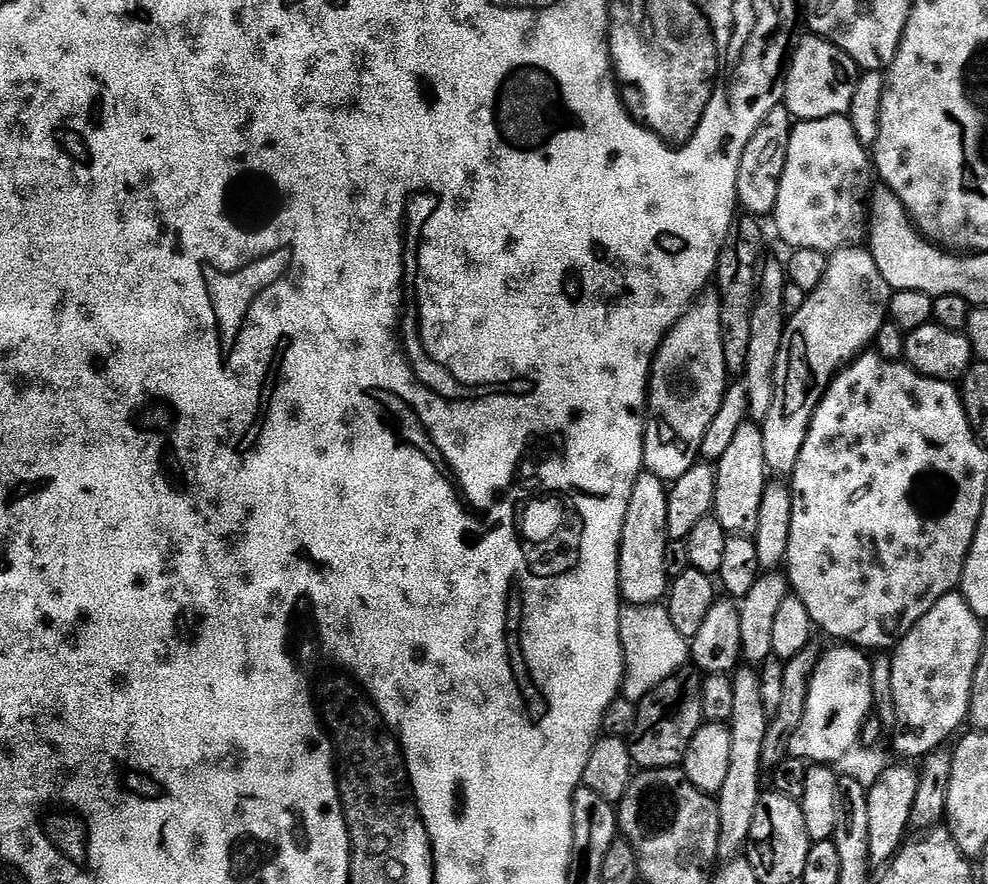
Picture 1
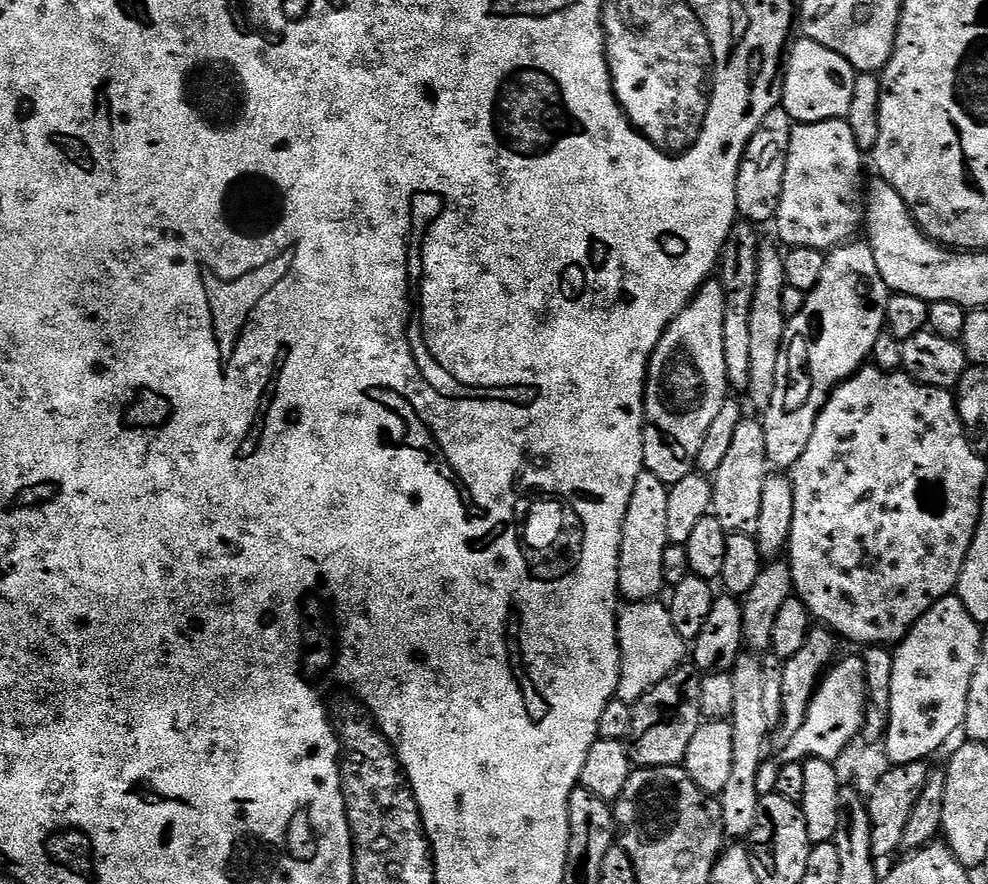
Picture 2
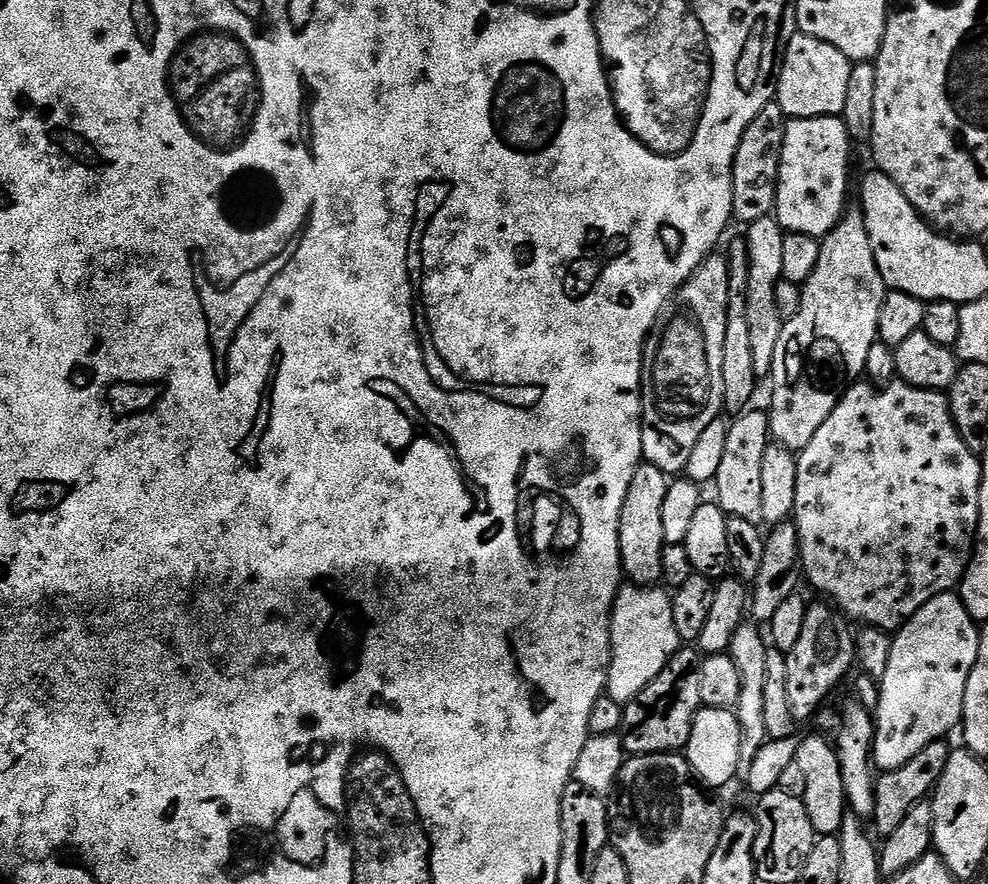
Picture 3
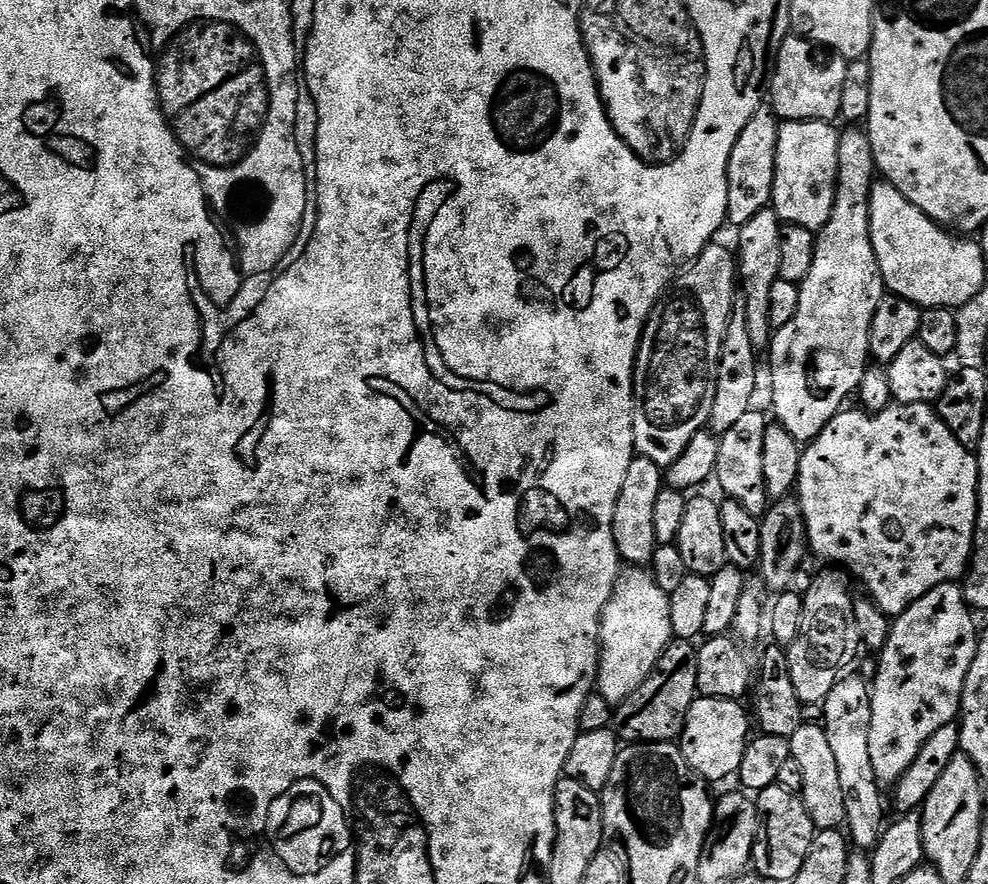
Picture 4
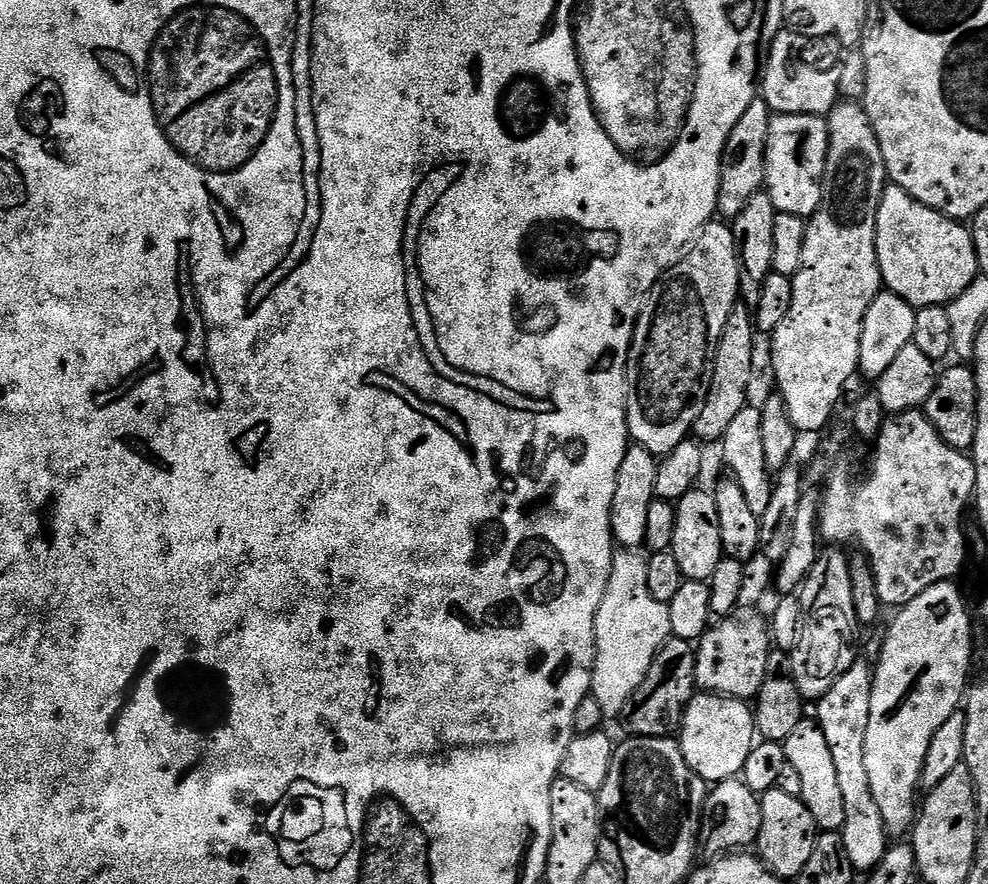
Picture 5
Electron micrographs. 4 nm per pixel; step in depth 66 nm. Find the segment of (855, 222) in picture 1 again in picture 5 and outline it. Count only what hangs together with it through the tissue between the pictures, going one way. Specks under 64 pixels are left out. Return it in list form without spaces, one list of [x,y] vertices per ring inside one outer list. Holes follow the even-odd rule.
[[[806,114],[773,115],[766,138],[764,183],[777,212],[812,217],[824,197],[824,167],[828,153],[828,121]]]

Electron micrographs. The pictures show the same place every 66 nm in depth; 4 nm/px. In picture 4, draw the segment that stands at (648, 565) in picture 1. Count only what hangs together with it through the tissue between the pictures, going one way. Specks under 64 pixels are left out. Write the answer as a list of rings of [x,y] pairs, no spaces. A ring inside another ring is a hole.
[[[635,455],[626,470],[618,502],[614,506],[614,546],[621,561],[628,566],[648,566],[652,555],[656,553],[657,542],[654,534],[654,506],[658,503],[658,494],[666,487],[666,476],[662,469],[650,458]]]

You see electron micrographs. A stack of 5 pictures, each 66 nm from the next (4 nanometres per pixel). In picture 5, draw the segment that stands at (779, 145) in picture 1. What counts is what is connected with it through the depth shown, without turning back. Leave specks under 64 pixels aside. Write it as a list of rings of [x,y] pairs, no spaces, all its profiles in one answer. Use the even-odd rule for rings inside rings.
[[[757,98],[746,106],[746,114],[738,118],[734,130],[730,130],[730,138],[726,138],[726,146],[720,163],[720,181],[718,182],[717,213],[725,221],[731,222],[746,210],[746,202],[754,198],[765,187],[764,171],[766,170],[766,138],[774,113],[763,98]]]

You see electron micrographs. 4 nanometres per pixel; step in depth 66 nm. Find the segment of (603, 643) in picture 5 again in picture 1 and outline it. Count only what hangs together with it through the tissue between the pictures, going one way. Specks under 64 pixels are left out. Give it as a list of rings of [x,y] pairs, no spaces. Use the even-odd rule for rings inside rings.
[[[663,603],[621,607],[620,645],[624,651],[622,696],[633,702],[646,698],[646,694],[662,686],[666,678],[675,676],[690,660],[689,641],[678,634]]]

